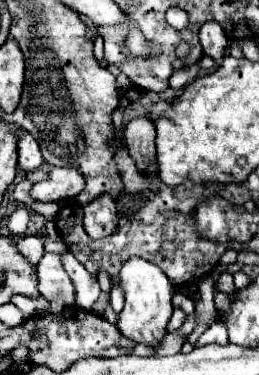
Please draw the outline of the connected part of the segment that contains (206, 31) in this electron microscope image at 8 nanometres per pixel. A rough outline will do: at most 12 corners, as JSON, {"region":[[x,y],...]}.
{"region":[[216,21],[200,29],[204,55],[220,65],[228,39]]}

